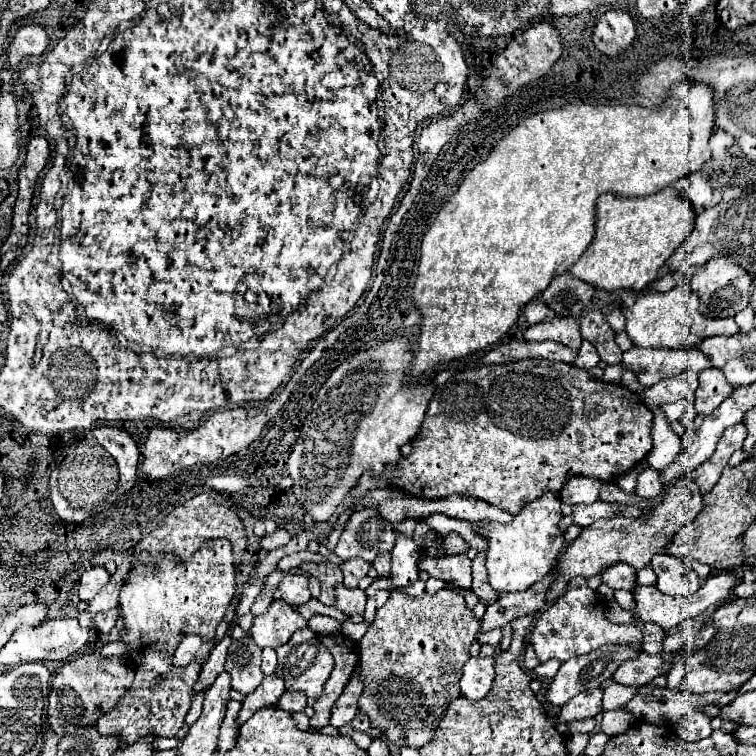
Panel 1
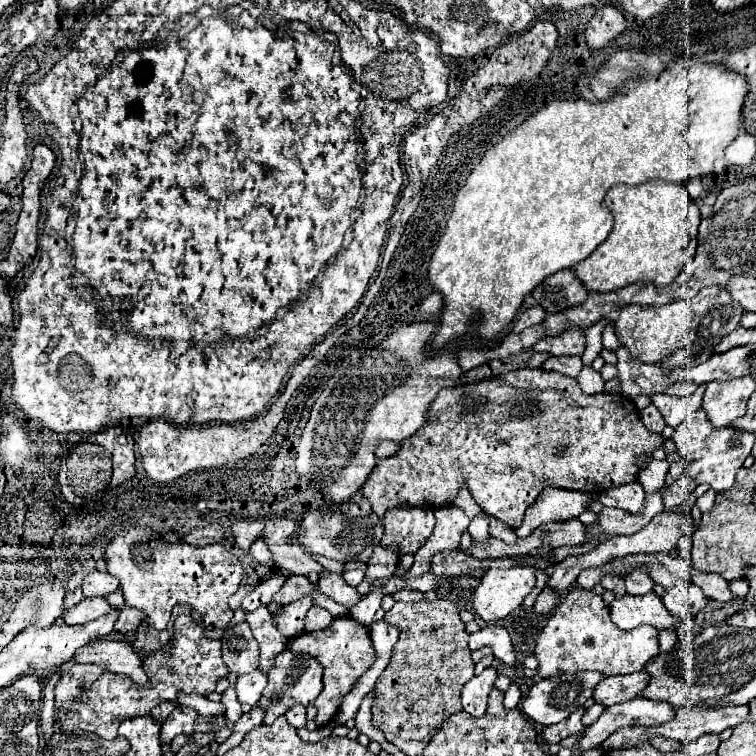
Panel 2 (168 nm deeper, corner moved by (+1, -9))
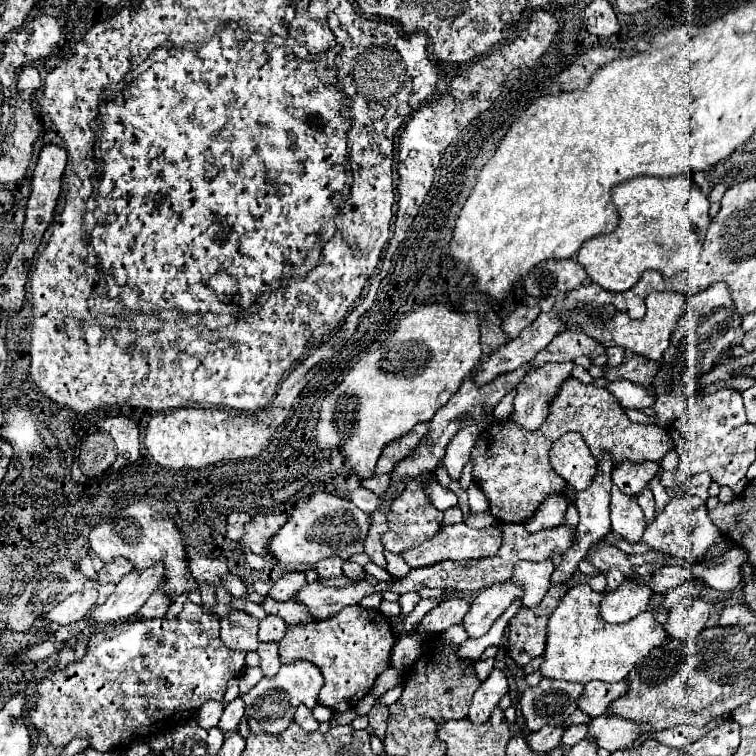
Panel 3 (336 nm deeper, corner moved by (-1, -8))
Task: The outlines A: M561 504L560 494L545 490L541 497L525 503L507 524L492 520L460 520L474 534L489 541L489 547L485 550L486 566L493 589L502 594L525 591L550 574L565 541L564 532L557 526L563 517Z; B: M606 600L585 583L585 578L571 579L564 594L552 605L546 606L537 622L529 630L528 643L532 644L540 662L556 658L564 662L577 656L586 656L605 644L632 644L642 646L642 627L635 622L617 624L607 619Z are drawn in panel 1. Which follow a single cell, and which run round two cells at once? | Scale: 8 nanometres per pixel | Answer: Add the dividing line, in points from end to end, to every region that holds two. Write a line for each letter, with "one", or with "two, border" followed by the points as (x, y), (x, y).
A: one
B: one

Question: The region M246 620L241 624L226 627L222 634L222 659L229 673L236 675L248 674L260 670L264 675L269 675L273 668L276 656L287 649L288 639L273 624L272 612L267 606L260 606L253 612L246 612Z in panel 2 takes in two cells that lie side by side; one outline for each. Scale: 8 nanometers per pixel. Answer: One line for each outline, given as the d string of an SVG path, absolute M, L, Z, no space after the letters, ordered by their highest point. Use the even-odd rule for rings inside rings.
M260 606L253 612L246 612L246 622L260 646L257 669L264 675L269 675L273 668L276 656L287 649L288 639L273 624L272 612L267 606Z
M248 622L226 627L221 643L222 659L229 673L242 675L257 670L260 646Z

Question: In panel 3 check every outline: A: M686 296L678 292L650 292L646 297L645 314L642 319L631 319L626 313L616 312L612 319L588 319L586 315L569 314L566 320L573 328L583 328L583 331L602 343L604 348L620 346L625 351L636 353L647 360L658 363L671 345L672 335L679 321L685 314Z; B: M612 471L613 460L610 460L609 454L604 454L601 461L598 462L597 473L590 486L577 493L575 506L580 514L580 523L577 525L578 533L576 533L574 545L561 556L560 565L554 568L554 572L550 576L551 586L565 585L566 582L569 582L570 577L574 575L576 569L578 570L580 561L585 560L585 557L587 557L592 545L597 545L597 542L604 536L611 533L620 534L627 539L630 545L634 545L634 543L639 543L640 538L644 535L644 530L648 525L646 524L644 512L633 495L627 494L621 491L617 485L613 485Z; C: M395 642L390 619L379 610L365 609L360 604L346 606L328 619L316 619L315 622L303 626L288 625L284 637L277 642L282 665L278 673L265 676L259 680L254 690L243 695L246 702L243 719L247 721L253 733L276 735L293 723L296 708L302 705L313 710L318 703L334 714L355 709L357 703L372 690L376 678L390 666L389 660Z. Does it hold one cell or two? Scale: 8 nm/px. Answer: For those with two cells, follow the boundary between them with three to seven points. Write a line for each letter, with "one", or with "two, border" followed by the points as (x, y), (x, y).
A: one
B: two, border (613, 485), (610, 490), (609, 500), (610, 530), (612, 532)
C: two, border (282, 664), (304, 659), (309, 660), (319, 670), (322, 683), (317, 694), (317, 702)

